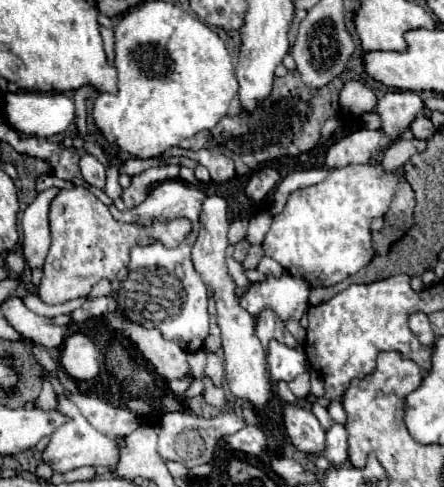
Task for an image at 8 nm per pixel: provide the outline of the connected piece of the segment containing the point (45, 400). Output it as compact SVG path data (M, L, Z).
M45 382L43 384L43 390L41 390L41 394L39 394L39 398L37 398L37 402L35 402L39 408L55 408L57 404L55 404L55 392L53 392L53 386L51 386L51 382Z

